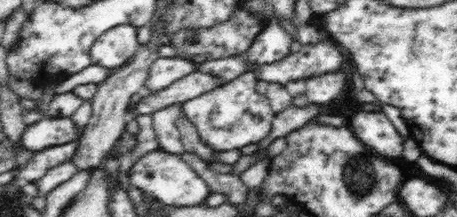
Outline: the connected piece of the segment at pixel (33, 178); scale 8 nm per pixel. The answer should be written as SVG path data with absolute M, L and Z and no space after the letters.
M79 138L63 145L55 145L41 149L33 154L27 165L19 170L17 178L24 183L35 183L43 178L49 169L69 162L79 147Z

